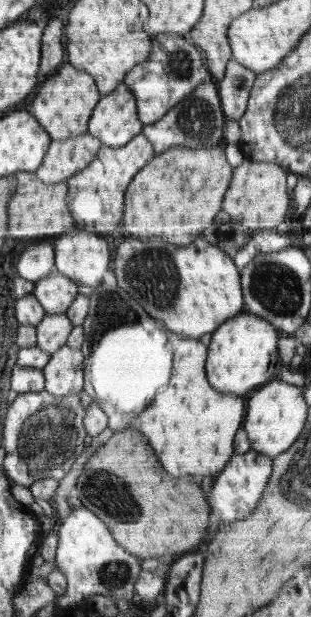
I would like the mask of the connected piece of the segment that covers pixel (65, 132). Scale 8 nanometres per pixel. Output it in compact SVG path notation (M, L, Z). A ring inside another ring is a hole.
M63 65L57 75L49 76L41 84L42 86L36 91L35 98L31 101L29 112L51 135L52 140L66 140L89 131L90 117L101 99L101 93L90 74L77 71L71 65Z

